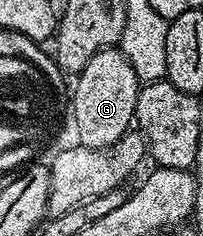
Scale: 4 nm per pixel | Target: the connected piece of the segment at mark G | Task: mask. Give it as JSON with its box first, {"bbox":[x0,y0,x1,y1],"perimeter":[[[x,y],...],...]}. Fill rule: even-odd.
{"bbox":[70,48,142,150],"perimeter":[[[118,48],[104,49],[90,58],[75,82],[70,94],[70,114],[72,110],[79,145],[95,150],[113,148],[122,135],[129,133],[135,116],[135,101],[142,83],[134,68],[130,68],[130,62]]]}

